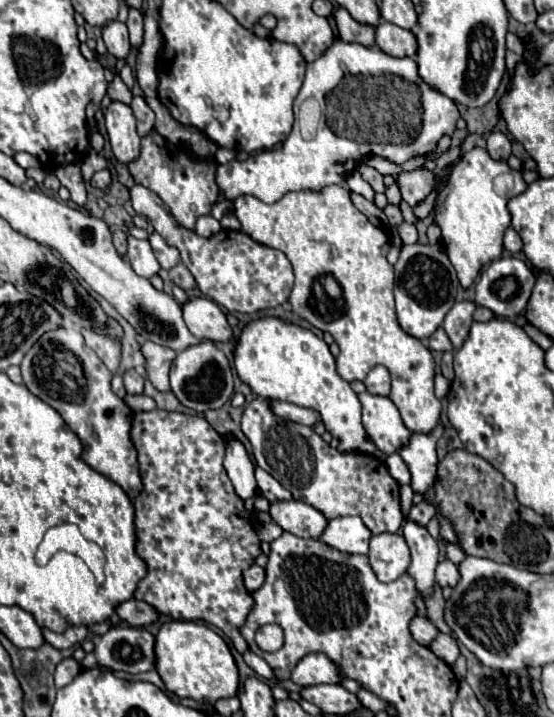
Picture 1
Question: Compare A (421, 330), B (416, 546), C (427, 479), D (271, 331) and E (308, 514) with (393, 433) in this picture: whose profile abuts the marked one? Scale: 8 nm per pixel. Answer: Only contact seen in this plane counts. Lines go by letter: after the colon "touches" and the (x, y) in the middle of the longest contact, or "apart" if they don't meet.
A: apart
B: apart
C: touches (404, 443)
D: touches (365, 428)
E: apart

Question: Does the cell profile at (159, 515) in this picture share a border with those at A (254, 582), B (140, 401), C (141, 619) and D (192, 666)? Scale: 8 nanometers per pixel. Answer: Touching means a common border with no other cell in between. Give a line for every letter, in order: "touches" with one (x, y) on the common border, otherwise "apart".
A: touches (242, 578)
B: touches (145, 410)
C: touches (148, 604)
D: touches (191, 620)

